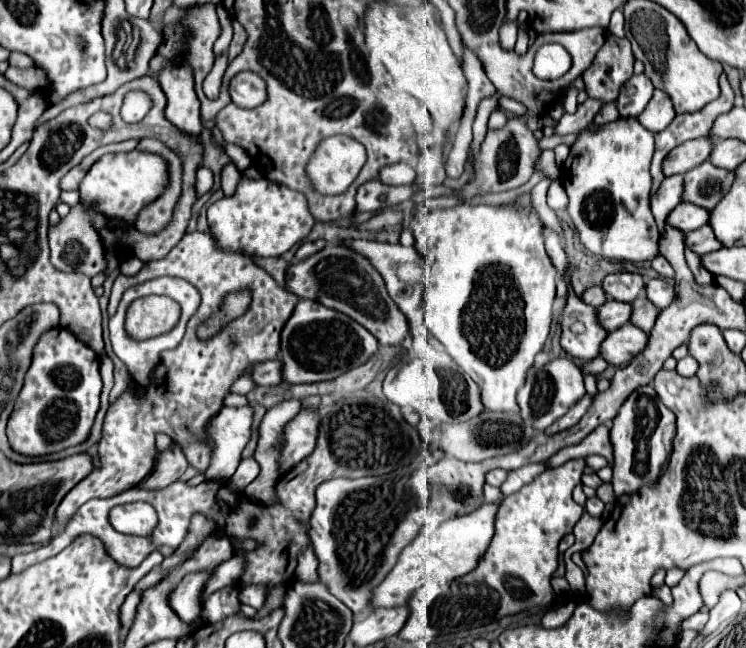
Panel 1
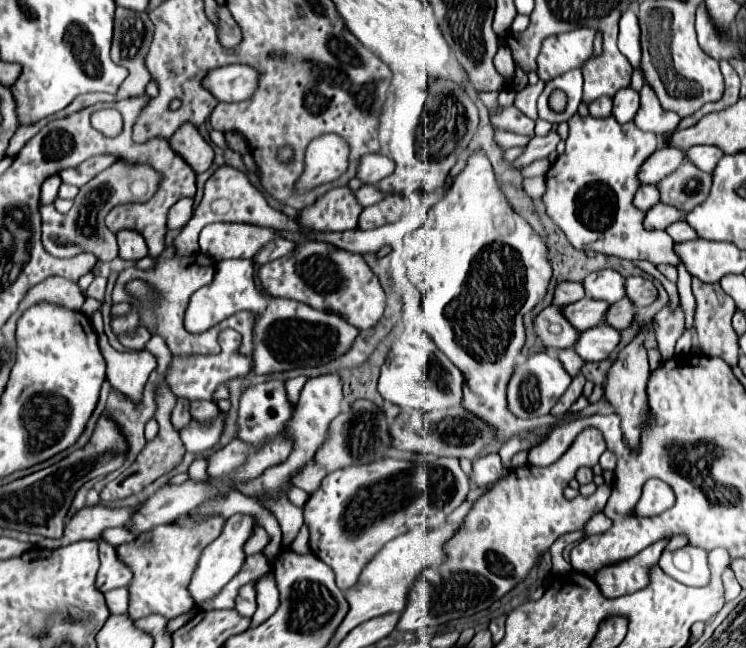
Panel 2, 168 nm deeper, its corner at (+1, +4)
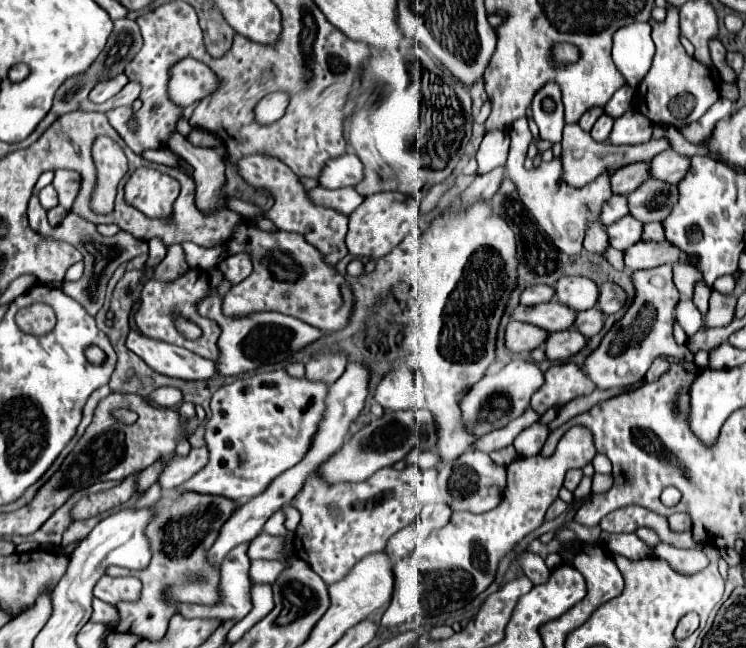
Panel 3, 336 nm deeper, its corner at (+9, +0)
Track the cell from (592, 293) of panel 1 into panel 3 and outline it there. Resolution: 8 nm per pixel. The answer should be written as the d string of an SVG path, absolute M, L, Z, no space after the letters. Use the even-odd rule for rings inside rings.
M529 286L521 292L521 304L525 304L525 306L549 302L551 298L553 298L553 288L549 288L549 286Z

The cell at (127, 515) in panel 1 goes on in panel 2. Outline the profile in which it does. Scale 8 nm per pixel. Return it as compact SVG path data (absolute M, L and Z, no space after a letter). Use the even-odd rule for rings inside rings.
M189 516L183 526L165 524L155 526L149 534L145 534L145 542L137 544L121 544L117 548L119 558L133 570L133 580L129 584L129 614L139 620L151 614L161 614L167 620L177 618L181 614L189 614L193 610L193 598L187 592L187 584L197 566L197 560L205 546L209 546L215 538L219 538L223 530L223 518L197 520Z

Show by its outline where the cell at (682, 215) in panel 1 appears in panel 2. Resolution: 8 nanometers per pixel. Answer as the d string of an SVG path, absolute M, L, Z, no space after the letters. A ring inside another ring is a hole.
M657 204L651 210L647 210L647 214L645 214L645 228L665 230L665 226L669 226L673 222L679 222L683 218L685 218L685 214L681 214L681 210L673 210L671 206Z

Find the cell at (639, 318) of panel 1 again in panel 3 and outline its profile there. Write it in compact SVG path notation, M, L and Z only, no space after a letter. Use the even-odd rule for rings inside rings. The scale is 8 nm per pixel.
M591 308L591 310L585 310L585 312L577 312L577 318L575 318L573 326L583 336L595 336L603 326L603 318L605 316L597 308Z

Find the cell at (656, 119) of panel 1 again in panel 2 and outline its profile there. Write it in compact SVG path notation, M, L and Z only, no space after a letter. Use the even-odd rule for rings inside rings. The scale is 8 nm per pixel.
M643 86L641 88L641 108L633 120L637 124L637 128L645 130L645 132L653 132L653 134L663 134L669 130L675 130L679 124L679 116L673 112L667 112L661 108L661 104L657 102L657 94L653 94L651 86Z

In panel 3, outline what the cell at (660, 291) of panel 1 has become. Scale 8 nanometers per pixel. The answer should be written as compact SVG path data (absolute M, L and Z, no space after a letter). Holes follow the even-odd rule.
M601 284L599 286L599 302L597 308L603 314L613 314L625 304L625 292L617 284Z

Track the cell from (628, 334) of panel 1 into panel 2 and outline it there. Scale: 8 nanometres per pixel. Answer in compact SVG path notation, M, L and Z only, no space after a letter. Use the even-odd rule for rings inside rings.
M607 322L585 330L575 344L575 352L587 362L599 362L609 358L609 354L619 346L621 332L613 330Z

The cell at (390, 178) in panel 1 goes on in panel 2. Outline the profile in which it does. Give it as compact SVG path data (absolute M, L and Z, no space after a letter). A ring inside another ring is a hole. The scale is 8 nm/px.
M369 154L369 156L361 158L357 178L361 178L365 184L375 184L377 186L383 178L393 174L393 170L395 170L393 160L387 158L385 154Z

